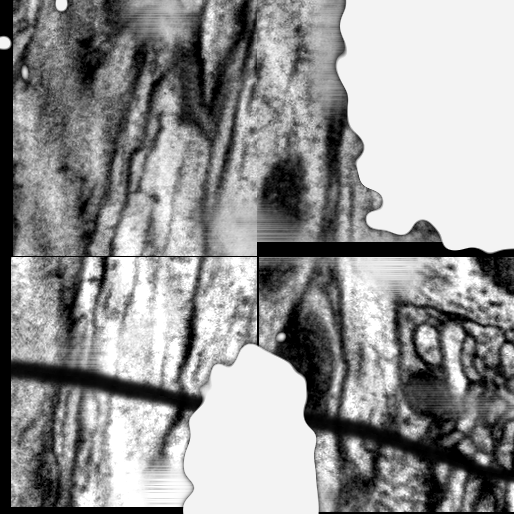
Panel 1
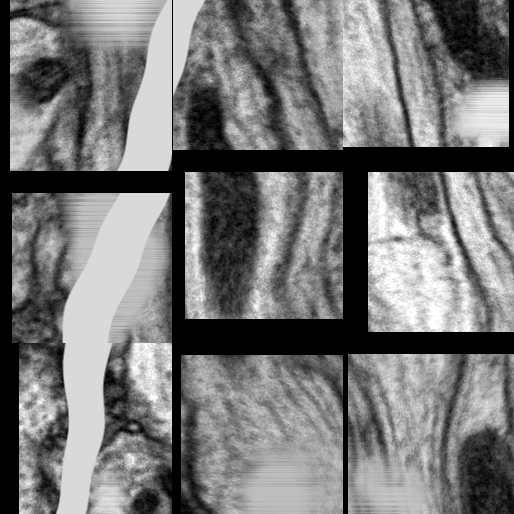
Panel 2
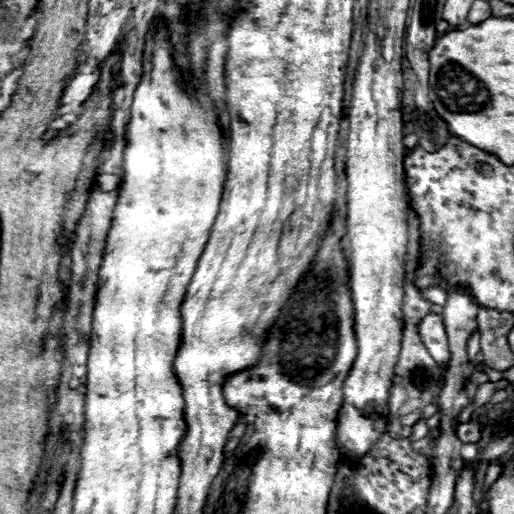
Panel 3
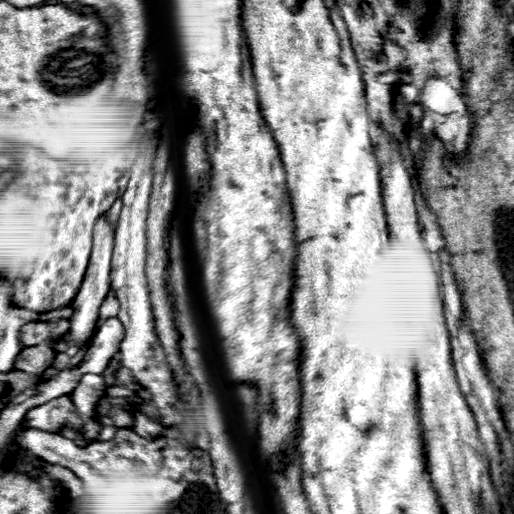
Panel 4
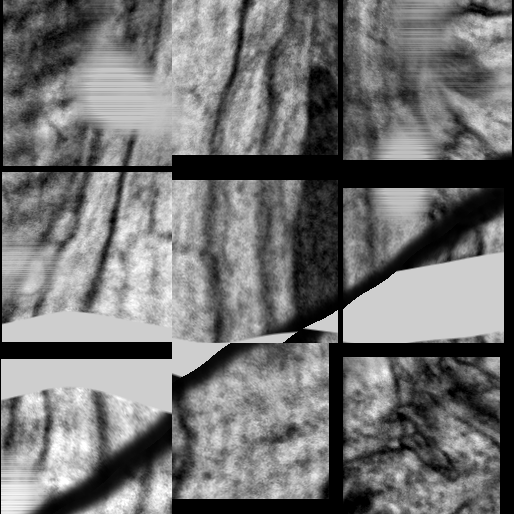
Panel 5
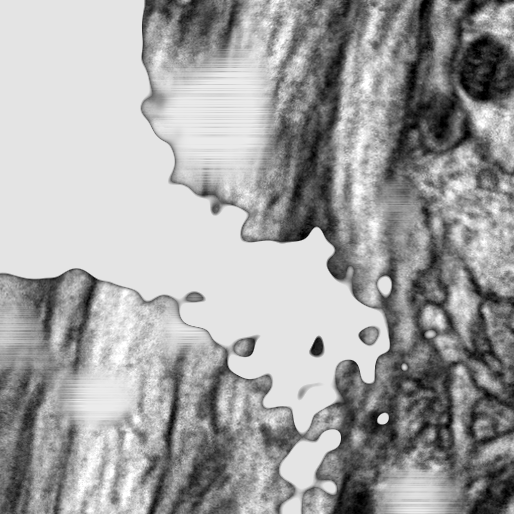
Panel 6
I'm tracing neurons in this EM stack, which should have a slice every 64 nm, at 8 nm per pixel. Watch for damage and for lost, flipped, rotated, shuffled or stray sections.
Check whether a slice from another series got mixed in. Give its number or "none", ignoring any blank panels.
none

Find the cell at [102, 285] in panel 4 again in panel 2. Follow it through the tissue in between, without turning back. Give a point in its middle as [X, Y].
[49, 244]

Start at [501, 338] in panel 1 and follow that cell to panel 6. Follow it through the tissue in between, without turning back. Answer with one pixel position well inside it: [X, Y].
[512, 350]

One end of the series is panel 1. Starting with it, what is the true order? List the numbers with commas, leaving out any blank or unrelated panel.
1, 3, 6, 4, 5, 2

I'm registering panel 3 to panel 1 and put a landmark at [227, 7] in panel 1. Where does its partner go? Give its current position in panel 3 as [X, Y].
[200, 1]

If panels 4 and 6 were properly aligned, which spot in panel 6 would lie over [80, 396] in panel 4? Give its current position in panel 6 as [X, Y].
[467, 391]

